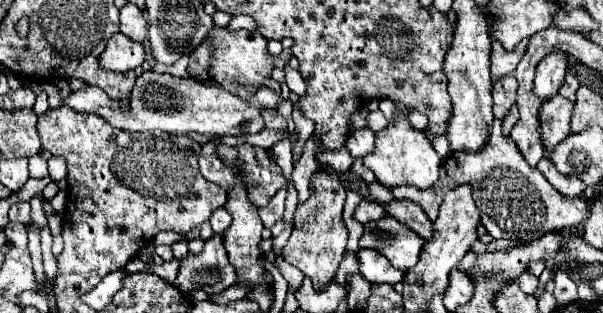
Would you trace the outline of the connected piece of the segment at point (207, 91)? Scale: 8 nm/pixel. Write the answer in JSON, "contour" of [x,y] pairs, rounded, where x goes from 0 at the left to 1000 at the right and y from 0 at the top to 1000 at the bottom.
{"contour":[[[239,227],[219,284],[219,316],[216,342],[219,355],[209,367],[199,355],[196,323],[186,323],[176,310],[169,284],[156,278],[139,278],[126,297],[116,297],[113,316],[106,316],[106,335],[129,348],[129,355],[146,355],[169,367],[182,399],[206,412],[206,419],[275,419],[275,425],[338,425],[352,438],[365,431],[398,431],[398,425],[431,425],[438,412],[438,380],[434,355],[441,348],[461,348],[468,329],[468,297],[451,291],[448,278],[428,278],[428,291],[415,316],[401,316],[388,304],[385,291],[371,284],[362,265],[328,265],[322,252],[302,252],[289,246],[279,233],[255,233],[255,227]]]}

